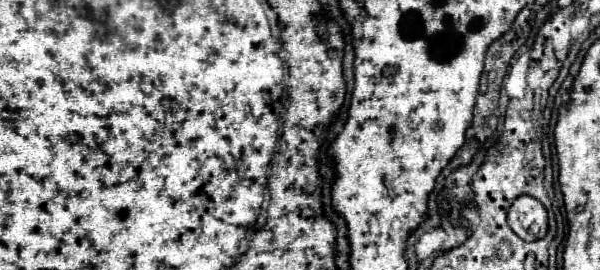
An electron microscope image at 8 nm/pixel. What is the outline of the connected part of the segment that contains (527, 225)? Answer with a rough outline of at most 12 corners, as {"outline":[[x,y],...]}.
{"outline":[[521,195],[509,227],[523,239],[543,239],[549,215],[543,203]]}

